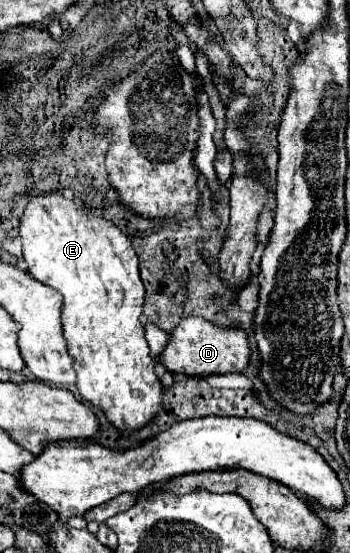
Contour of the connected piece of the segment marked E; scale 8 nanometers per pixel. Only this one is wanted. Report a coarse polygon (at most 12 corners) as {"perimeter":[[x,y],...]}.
{"perimeter":[[71,190],[29,196],[77,388],[129,436],[163,408],[131,240]]}

